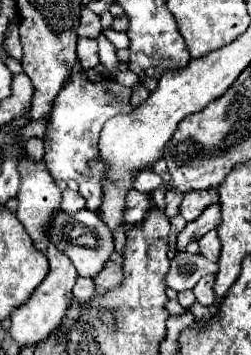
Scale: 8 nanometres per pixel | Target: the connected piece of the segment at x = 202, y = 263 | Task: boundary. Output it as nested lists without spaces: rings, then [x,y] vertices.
[[[183,251],[171,259],[171,269],[165,277],[165,283],[175,291],[185,291],[193,289],[201,277],[215,273],[217,273],[217,263],[211,263],[203,255],[191,255]]]

